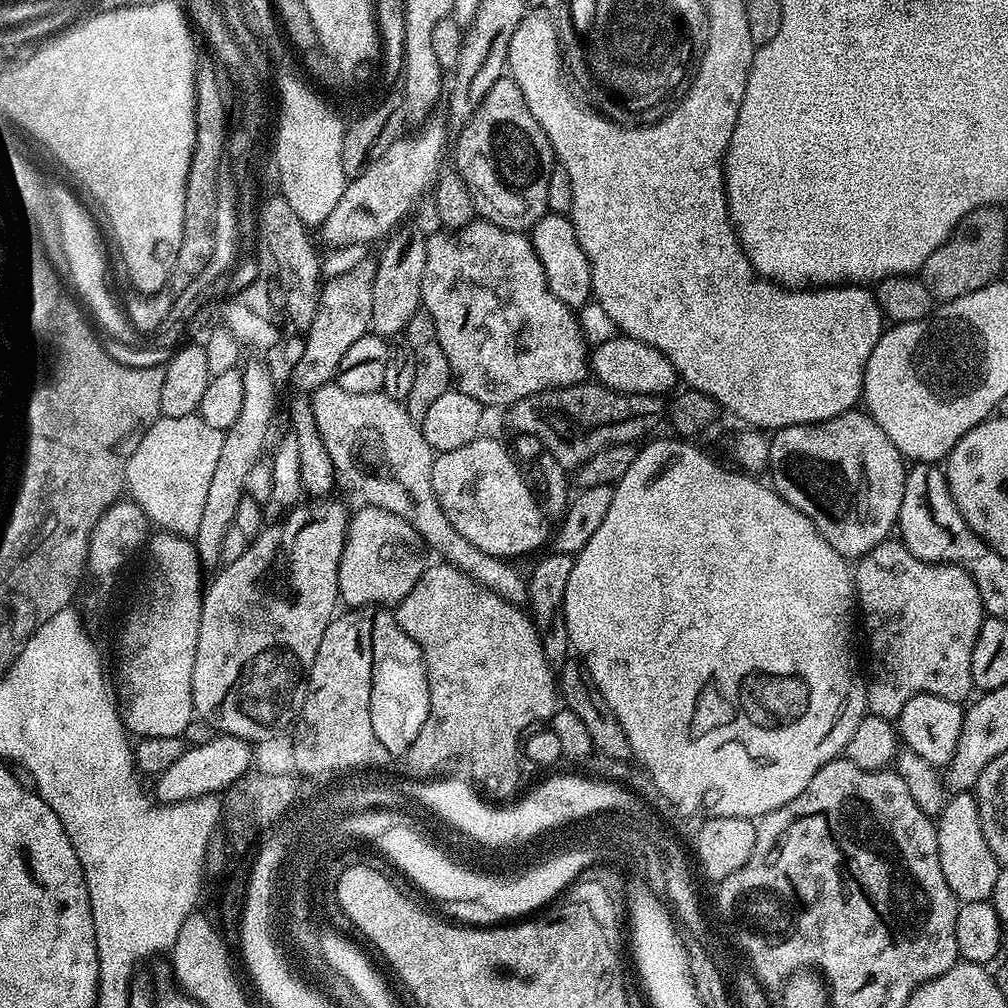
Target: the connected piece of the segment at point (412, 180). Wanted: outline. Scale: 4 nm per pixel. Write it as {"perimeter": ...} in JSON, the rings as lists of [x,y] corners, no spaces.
{"perimeter":[[[428,118],[419,125],[413,136],[401,135],[382,155],[368,167],[363,174],[351,177],[342,190],[342,198],[338,198],[338,206],[330,212],[322,225],[322,231],[340,246],[368,246],[371,240],[383,241],[405,219],[404,216],[420,199],[429,195],[430,189],[436,183],[437,176],[442,171],[440,163],[444,160],[444,147],[449,147],[449,125],[443,119]]]}

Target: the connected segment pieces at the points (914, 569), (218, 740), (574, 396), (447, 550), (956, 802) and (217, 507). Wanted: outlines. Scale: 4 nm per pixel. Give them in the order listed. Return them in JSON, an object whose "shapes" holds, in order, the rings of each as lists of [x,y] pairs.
{"shapes":[[[[889,538],[874,546],[874,550],[855,561],[854,568],[857,581],[869,580],[880,591],[881,608],[872,608],[871,602],[864,600],[868,596],[866,589],[857,587],[854,592],[855,599],[859,601],[859,611],[860,608],[864,611],[868,652],[872,655],[872,676],[870,672],[867,681],[868,712],[884,716],[884,708],[898,710],[920,692],[938,694],[938,698],[957,702],[967,701],[968,692],[973,691],[970,658],[974,654],[978,630],[986,619],[984,603],[972,575],[956,564],[931,564],[922,558],[914,558],[914,554],[910,554],[905,544],[896,538]]],[[[223,734],[213,735],[212,740],[205,744],[185,747],[178,762],[174,762],[170,770],[155,777],[155,799],[161,804],[177,804],[183,800],[193,800],[199,796],[210,796],[227,790],[235,780],[247,776],[253,767],[252,748],[253,745],[247,740]]],[[[585,382],[527,396],[515,401],[507,412],[508,424],[514,431],[533,436],[564,469],[575,470],[610,446],[643,441],[643,436],[654,431],[660,420],[662,424],[666,404],[658,396],[615,392],[599,382]]],[[[336,383],[324,384],[316,388],[311,393],[314,419],[318,432],[330,454],[333,462],[335,477],[346,482],[358,495],[364,504],[373,504],[382,510],[390,510],[390,514],[398,514],[402,522],[406,522],[424,541],[429,549],[437,552],[439,559],[445,564],[453,564],[466,578],[478,582],[486,590],[498,594],[498,598],[508,600],[511,604],[521,606],[528,603],[528,582],[527,579],[515,568],[515,563],[509,562],[503,556],[486,554],[478,550],[467,538],[462,538],[454,526],[446,518],[438,498],[434,494],[432,482],[433,462],[435,453],[429,446],[425,435],[422,434],[419,423],[410,418],[407,405],[394,398],[390,398],[382,390],[371,392],[370,394],[353,394],[348,390],[342,389]]],[[[955,793],[945,801],[944,808],[936,820],[936,837],[939,865],[942,866],[946,884],[955,894],[957,901],[964,903],[991,899],[1001,865],[982,832],[973,793]]],[[[250,362],[243,367],[243,398],[241,413],[234,426],[227,429],[220,454],[220,460],[214,471],[214,478],[207,491],[206,506],[203,507],[202,522],[194,537],[196,553],[205,569],[216,570],[221,567],[224,556],[224,539],[228,531],[233,531],[236,522],[238,502],[246,499],[246,484],[257,466],[264,444],[270,432],[270,426],[276,412],[277,381],[272,377],[269,367],[263,362]]]]}

